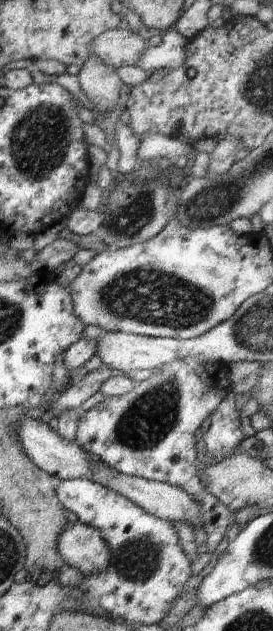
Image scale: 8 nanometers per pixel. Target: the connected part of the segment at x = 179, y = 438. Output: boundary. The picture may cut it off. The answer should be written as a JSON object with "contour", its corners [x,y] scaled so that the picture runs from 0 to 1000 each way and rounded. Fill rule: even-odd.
{"contour":[[[700,563],[648,566],[626,574],[597,575],[546,599],[495,607],[480,621],[432,629],[392,629],[355,643],[304,653],[286,666],[275,697],[300,710],[326,713],[341,723],[388,727],[421,745],[443,750],[652,770],[703,786],[747,805],[736,835],[758,846],[758,865],[766,875],[777,876],[802,868],[824,848],[832,849],[846,835],[846,811],[766,781],[744,767],[747,761],[729,753],[722,740],[736,731],[722,713],[733,707],[722,693],[744,666],[799,648],[850,618],[842,577],[806,571],[733,569]]]}

